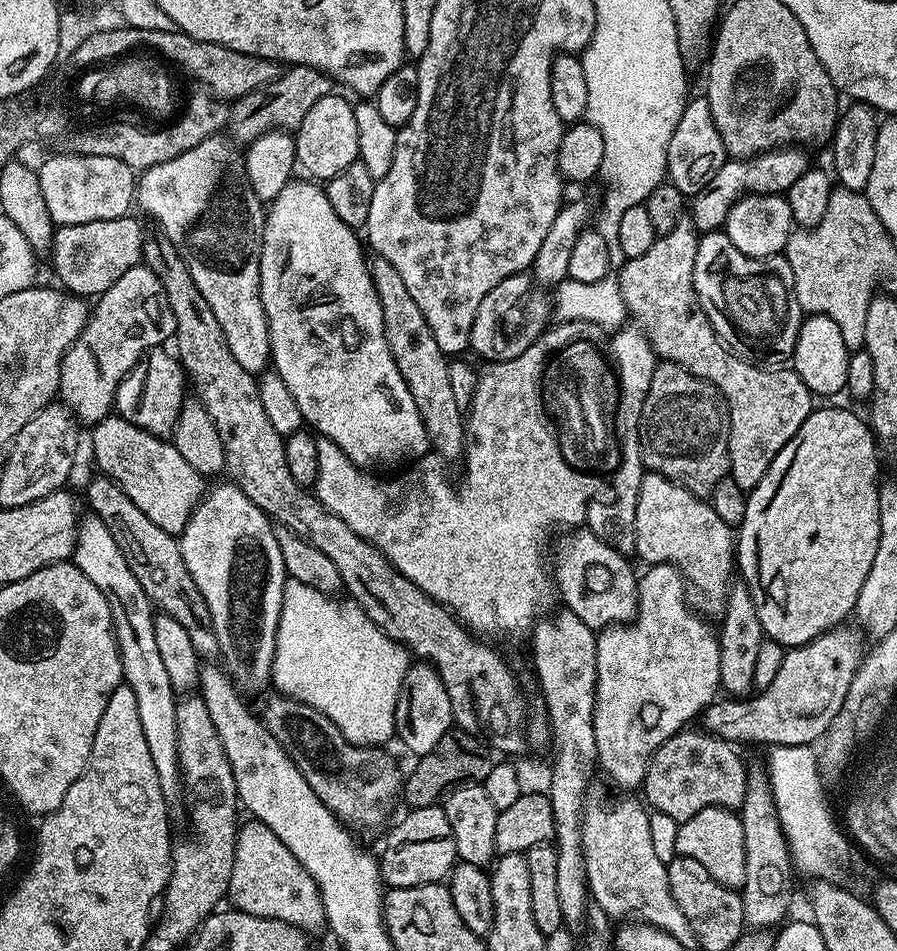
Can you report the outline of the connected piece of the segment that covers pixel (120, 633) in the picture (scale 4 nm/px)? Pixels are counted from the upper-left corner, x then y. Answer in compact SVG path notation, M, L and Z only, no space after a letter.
M88 514L81 519L71 563L76 564L78 570L82 570L82 574L86 574L86 578L90 578L94 586L98 586L98 590L102 590L110 606L112 633L116 636L116 645L120 651L123 683L134 690L134 698L138 702L138 718L142 721L142 734L146 734L150 759L154 761L154 770L158 770L158 786L162 786L162 794L169 809L176 810L186 800L176 745L178 692L172 688L161 655L158 654L158 642L154 638L154 605L146 590L142 590L142 582L134 578L134 570L126 566L126 557L122 555L122 550L118 550L118 542L114 542L114 534L106 530L106 522L102 522L102 518Z

